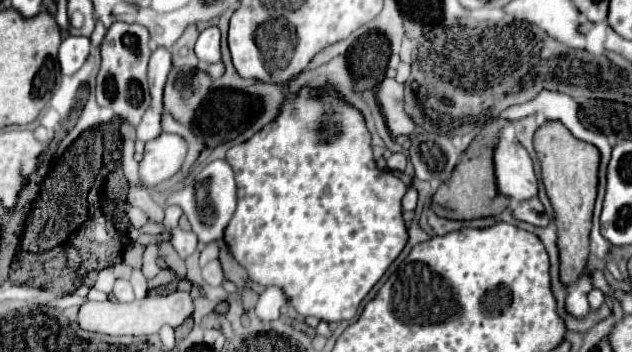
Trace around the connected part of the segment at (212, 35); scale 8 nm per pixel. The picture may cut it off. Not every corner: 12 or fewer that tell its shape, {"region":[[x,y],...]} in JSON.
{"region":[[207,27],[195,43],[205,63],[221,59],[219,29]]}

